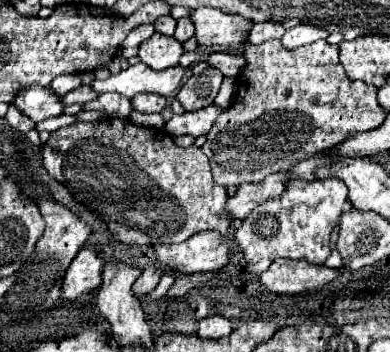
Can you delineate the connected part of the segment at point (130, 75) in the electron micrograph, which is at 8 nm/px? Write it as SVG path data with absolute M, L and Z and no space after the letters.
M139 62L135 66L121 70L119 74L111 74L107 80L93 80L91 88L99 96L107 92L117 92L129 100L141 92L155 92L161 96L169 96L175 88L179 88L183 74L185 70L181 66L171 66L155 72L143 62Z

